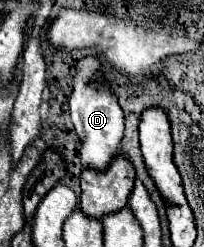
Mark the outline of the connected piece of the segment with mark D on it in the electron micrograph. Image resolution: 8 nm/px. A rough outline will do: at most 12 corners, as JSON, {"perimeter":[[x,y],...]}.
{"perimeter":[[95,57],[77,63],[69,97],[85,167],[119,153],[123,111]]}

